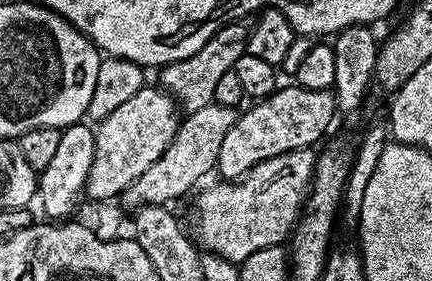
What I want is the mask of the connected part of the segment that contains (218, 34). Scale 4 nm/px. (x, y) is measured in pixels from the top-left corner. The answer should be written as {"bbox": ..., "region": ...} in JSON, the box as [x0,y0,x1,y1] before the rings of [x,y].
{"bbox":[159,22,249,113],"region":[[[244,22],[223,24],[198,50],[198,54],[190,54],[190,58],[182,58],[178,62],[170,62],[159,69],[159,83],[170,93],[173,100],[185,113],[202,110],[202,106],[214,101],[214,90],[222,74],[231,72],[234,62],[242,58],[248,46],[249,25]]]}

